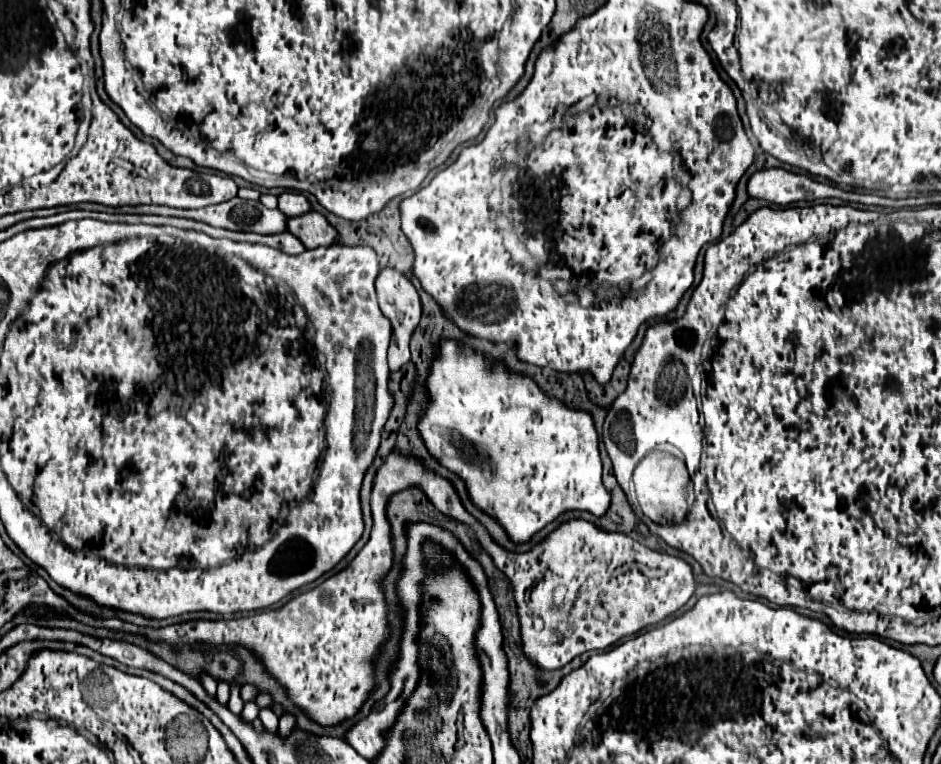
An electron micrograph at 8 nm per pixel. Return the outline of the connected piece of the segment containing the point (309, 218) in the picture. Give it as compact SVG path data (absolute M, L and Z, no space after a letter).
M306 212L298 218L288 218L286 224L288 224L288 232L300 238L306 248L330 246L336 242L336 230L318 212Z

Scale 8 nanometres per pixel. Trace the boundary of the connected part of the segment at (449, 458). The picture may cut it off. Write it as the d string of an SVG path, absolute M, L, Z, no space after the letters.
M452 340L442 342L440 356L430 370L430 376L426 380L426 388L430 390L432 402L418 424L418 430L420 430L420 436L424 438L426 448L430 450L430 454L434 458L438 458L438 462L442 466L450 468L454 474L458 474L462 480L466 480L466 486L468 486L468 492L470 492L470 498L474 500L474 504L480 506L484 512L496 516L514 542L528 542L534 532L542 530L546 524L550 524L558 514L562 514L566 510L588 510L594 516L602 516L608 510L610 494L606 492L606 488L602 484L602 462L600 462L600 454L598 454L598 434L594 430L594 422L592 422L590 414L570 410L562 402L558 402L556 398L544 396L530 378L508 374L502 364L498 364L498 370L492 370L492 366L484 358L480 358L472 352L462 354L462 350Z

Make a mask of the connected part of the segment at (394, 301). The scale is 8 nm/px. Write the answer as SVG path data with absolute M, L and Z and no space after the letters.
M384 268L378 274L378 278L376 278L376 292L378 292L380 310L392 322L392 342L390 342L390 348L388 348L388 364L390 366L404 366L410 360L410 350L408 350L410 334L412 334L414 326L418 326L420 314L422 314L418 292L416 292L416 288L412 286L412 282L408 278L404 278L400 272L396 272L392 268Z

